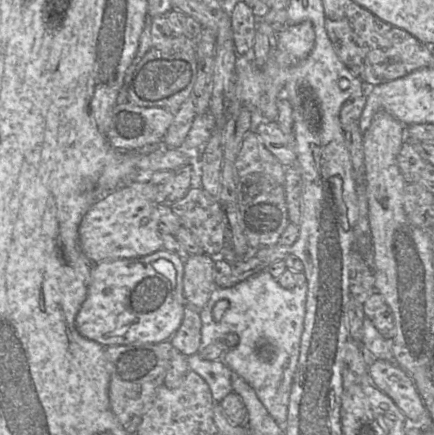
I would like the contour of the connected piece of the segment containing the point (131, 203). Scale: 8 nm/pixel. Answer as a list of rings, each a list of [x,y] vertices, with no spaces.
[[[148,181],[126,183],[109,195],[103,195],[84,215],[79,225],[79,244],[93,263],[149,255],[163,247],[158,225],[158,203],[152,198]]]

